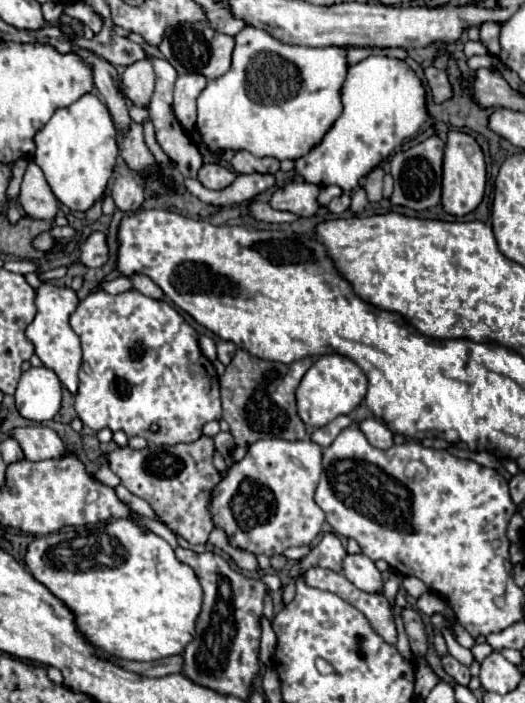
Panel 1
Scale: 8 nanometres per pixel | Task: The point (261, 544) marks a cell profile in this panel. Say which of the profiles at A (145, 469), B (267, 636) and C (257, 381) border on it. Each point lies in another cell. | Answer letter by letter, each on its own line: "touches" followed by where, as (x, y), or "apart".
A: touches (209, 502)
B: apart
C: touches (278, 437)

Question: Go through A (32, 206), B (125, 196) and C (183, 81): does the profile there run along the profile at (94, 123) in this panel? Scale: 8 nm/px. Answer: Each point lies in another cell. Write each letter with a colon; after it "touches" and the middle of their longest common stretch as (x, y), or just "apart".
A: touches (46, 179)
B: touches (109, 183)
C: apart

